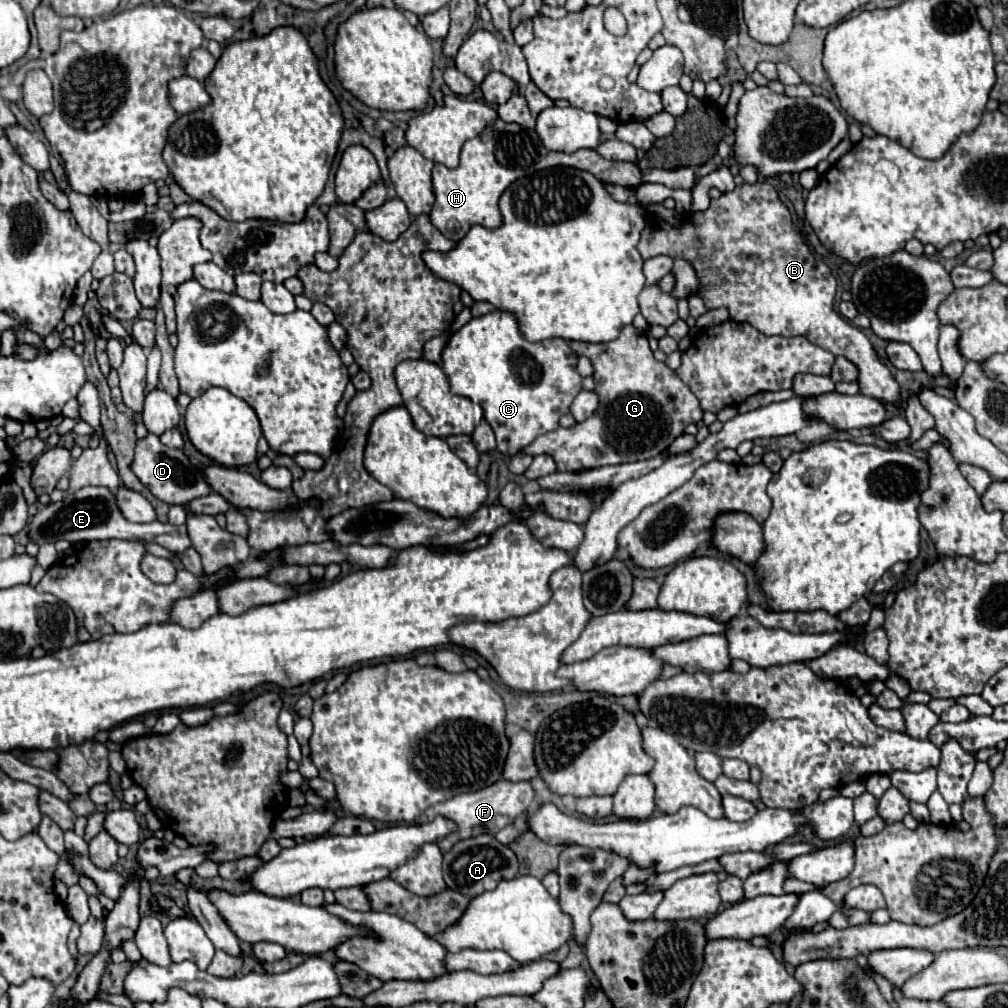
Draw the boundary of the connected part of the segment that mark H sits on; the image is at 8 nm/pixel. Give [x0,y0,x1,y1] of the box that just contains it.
[431,117,641,243]

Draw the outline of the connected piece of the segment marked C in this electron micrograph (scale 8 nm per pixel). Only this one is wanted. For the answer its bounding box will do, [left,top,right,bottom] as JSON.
[441,309,581,455]

